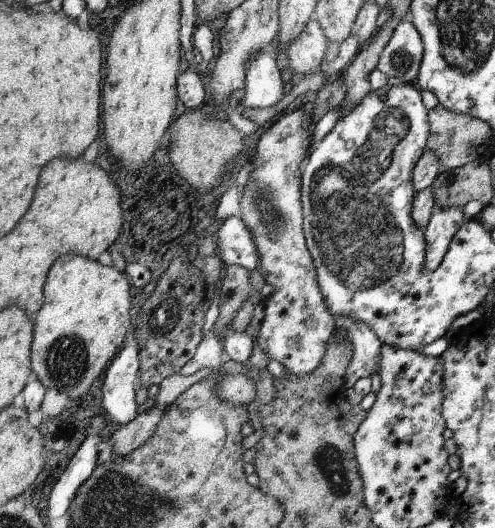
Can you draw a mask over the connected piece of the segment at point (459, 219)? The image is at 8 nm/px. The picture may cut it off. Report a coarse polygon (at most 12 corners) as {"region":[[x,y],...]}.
{"region":[[462,207],[431,214],[425,267],[435,271],[465,221]]}

